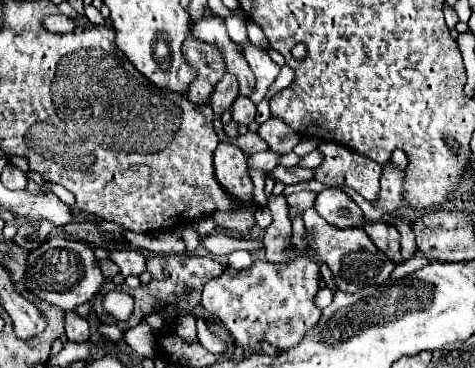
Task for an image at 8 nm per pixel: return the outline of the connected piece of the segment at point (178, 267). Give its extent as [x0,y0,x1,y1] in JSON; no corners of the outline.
[94,255,224,331]

